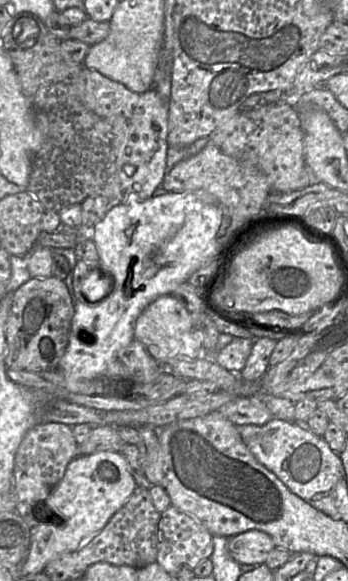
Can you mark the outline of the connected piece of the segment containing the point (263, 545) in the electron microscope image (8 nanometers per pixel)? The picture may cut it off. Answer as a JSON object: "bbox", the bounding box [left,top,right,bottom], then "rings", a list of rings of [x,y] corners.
{"bbox":[228,530,275,565],"rings":[[[249,530],[229,538],[228,551],[240,565],[264,564],[275,548],[272,538],[265,532]]]}

